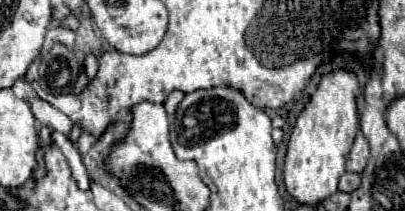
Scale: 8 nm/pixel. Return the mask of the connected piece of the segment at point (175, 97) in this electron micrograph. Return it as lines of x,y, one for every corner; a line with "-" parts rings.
173,91
167,99
165,99
165,111
167,111
167,115
169,117
173,117
175,115
175,109
177,109
177,105
181,103
181,99
183,99
183,93
181,91

